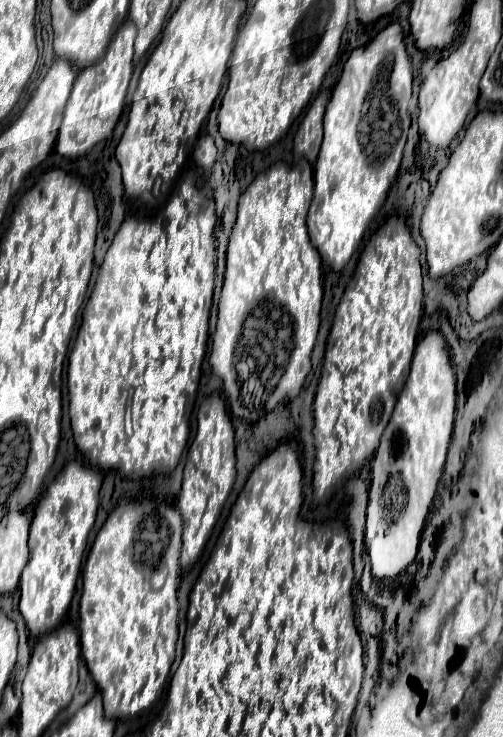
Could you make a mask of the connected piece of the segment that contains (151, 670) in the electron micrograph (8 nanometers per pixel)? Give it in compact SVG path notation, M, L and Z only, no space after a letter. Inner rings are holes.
M138 500L138 502L120 502L108 516L106 524L98 532L94 546L86 560L84 570L84 588L80 598L80 644L86 666L102 692L104 712L110 718L126 718L150 708L158 696L164 692L170 666L174 662L174 648L178 640L178 580L180 580L180 532L182 516L178 510L166 502ZM168 550L168 576L164 586L152 588L152 574L158 562Z

